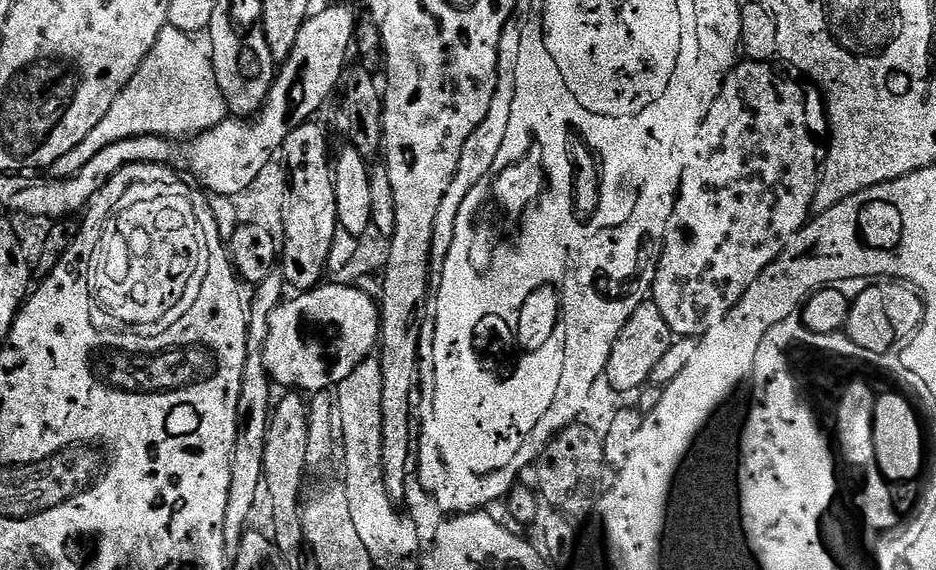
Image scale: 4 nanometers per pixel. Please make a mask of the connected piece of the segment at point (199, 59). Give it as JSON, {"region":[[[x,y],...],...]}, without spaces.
{"region":[[[171,26],[158,34],[158,42],[146,54],[142,66],[130,78],[130,82],[114,98],[114,106],[106,110],[106,118],[70,150],[58,162],[54,162],[50,172],[53,177],[63,178],[80,172],[92,158],[106,146],[122,142],[135,136],[166,136],[169,138],[191,138],[201,132],[209,132],[214,126],[229,119],[228,104],[218,86],[214,74],[212,57],[203,43],[199,44],[195,35]]]}

